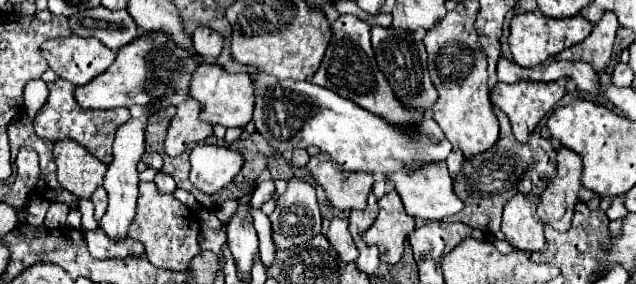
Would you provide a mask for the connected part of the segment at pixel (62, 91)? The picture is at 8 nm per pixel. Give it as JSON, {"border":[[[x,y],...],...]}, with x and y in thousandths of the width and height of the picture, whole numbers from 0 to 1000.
{"border":[[[88,282],[82,296],[75,296],[75,317],[79,317],[79,338],[72,352],[72,366],[63,380],[63,394],[57,401],[53,415],[53,458],[63,486],[69,493],[82,493],[82,500],[91,500],[91,493],[101,493],[101,486],[110,486],[123,507],[129,507],[142,542],[148,542],[157,570],[164,577],[173,577],[176,563],[176,500],[179,500],[179,465],[189,437],[195,437],[201,415],[204,415],[204,394],[201,380],[182,380],[173,394],[173,423],[164,423],[157,408],[148,408],[148,394],[135,394],[135,387],[126,387],[126,373],[119,373],[119,352],[113,352],[113,317],[119,303],[113,289],[104,289],[104,282]]]}

